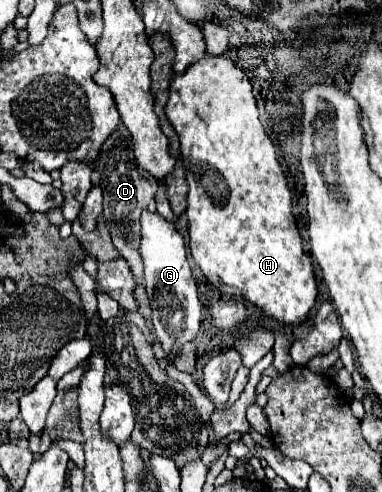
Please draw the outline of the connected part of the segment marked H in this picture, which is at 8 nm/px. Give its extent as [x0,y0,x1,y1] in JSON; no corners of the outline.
[166,56,318,326]

